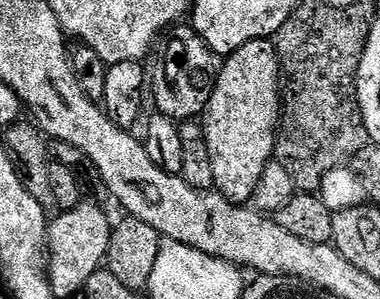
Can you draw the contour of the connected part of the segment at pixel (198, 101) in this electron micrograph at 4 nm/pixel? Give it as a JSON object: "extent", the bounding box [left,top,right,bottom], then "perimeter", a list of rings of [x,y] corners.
{"extent":[155,27,218,123],"perimeter":[[[191,27],[180,28],[171,30],[172,38],[168,41],[164,62],[156,69],[155,108],[177,123],[199,118],[203,114],[216,86],[218,72],[218,61],[210,47],[206,47],[206,43]]]}

